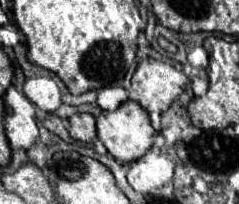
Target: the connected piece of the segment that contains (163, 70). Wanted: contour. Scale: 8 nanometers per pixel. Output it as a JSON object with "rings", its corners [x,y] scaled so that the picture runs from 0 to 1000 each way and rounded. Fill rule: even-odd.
{"rings":[[[607,284],[548,382],[540,480],[582,500],[615,549],[690,549],[782,422],[791,382],[766,353],[699,304]]]}

